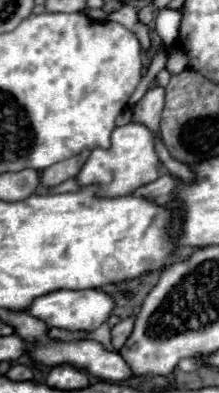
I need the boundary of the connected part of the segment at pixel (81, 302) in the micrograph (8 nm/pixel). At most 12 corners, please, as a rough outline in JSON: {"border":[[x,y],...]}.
{"border":[[56,290],[28,312],[48,326],[94,330],[114,300],[98,290]]}

